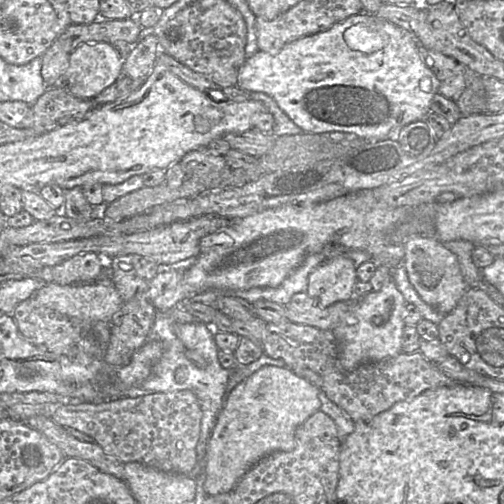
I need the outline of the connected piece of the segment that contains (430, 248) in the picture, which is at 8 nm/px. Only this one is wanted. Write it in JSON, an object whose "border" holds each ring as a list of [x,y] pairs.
{"border":[[[411,235],[404,244],[404,260],[408,279],[420,298],[435,310],[449,314],[469,289],[457,256],[434,238]]]}

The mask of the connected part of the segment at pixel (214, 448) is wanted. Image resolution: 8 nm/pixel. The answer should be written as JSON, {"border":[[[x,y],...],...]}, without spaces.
{"border":[[[264,366],[239,383],[219,413],[208,444],[206,494],[227,493],[263,457],[274,452],[292,451],[297,427],[321,408],[318,398],[321,386],[321,377],[309,369],[291,371],[278,366]]]}

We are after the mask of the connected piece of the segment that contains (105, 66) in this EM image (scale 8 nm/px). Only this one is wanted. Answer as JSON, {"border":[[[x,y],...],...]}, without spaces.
{"border":[[[110,43],[81,44],[70,53],[63,86],[77,98],[94,99],[122,76],[123,60]]]}

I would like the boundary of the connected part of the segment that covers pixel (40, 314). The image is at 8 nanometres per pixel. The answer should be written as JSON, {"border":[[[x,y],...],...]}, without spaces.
{"border":[[[33,296],[17,306],[13,317],[24,339],[58,355],[91,355],[103,358],[110,342],[110,323],[68,317],[56,310],[41,306]]]}

